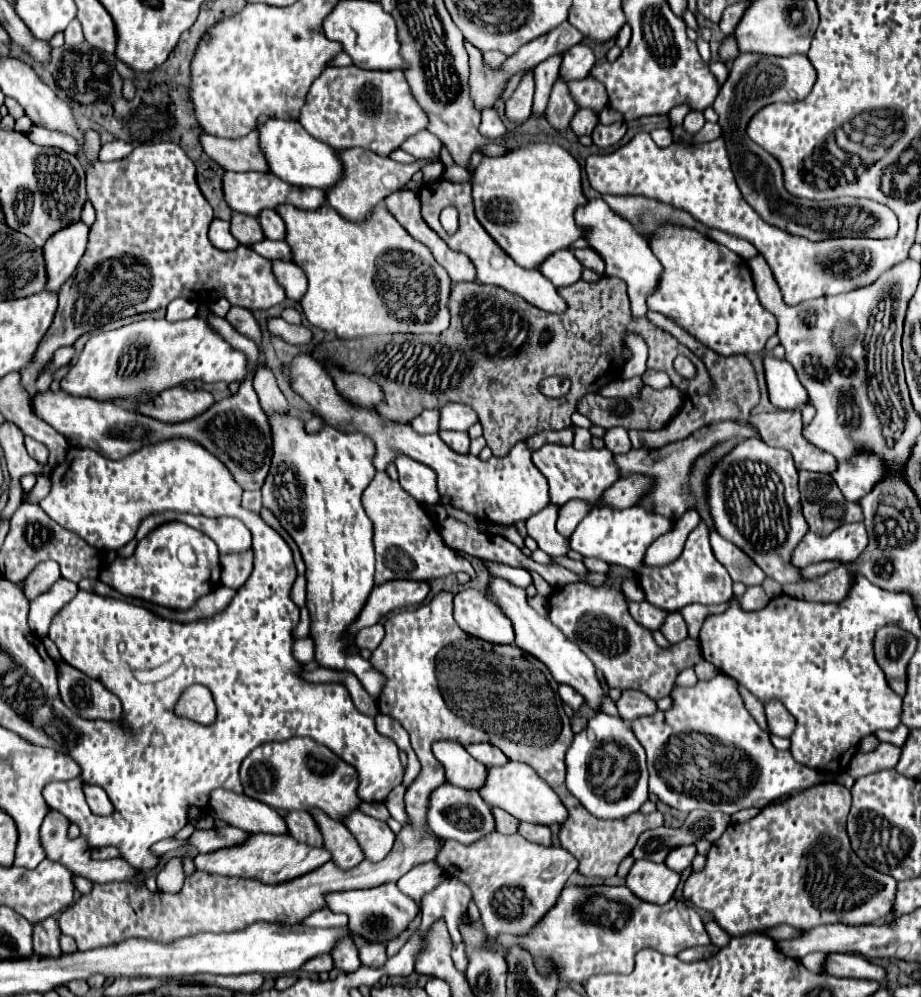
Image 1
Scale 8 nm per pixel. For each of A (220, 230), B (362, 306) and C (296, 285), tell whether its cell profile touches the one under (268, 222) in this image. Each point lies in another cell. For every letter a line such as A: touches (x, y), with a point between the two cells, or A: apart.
A: apart
B: touches (283, 222)
C: apart

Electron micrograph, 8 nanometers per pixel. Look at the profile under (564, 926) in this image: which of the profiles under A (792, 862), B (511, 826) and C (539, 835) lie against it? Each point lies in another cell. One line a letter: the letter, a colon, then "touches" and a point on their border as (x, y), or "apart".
A: touches (692, 905)
B: apart
C: apart

